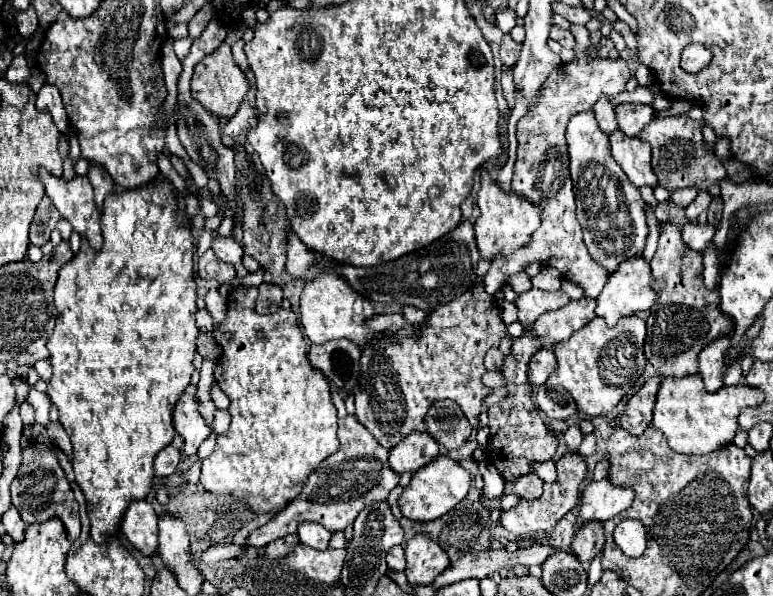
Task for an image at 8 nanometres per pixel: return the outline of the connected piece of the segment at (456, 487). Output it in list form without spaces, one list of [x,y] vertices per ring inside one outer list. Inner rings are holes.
[[[439,456],[433,464],[429,464],[429,468],[421,468],[421,472],[415,472],[411,482],[405,486],[401,498],[397,500],[401,514],[407,520],[415,520],[415,522],[429,522],[429,520],[437,520],[443,514],[447,514],[453,506],[457,506],[469,492],[471,486],[471,476],[465,468],[461,468],[459,462],[447,458],[447,456]]]

